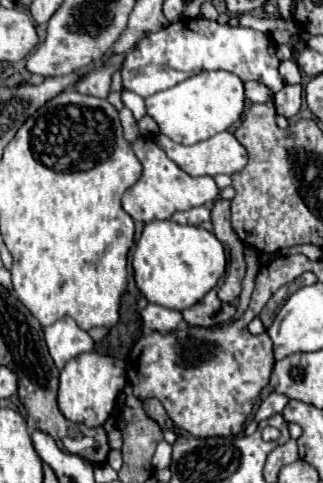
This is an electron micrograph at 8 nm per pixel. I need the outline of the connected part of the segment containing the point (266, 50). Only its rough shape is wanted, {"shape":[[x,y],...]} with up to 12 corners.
{"shape":[[186,18],[140,40],[124,90],[146,98],[200,70],[284,86],[274,40]]}

